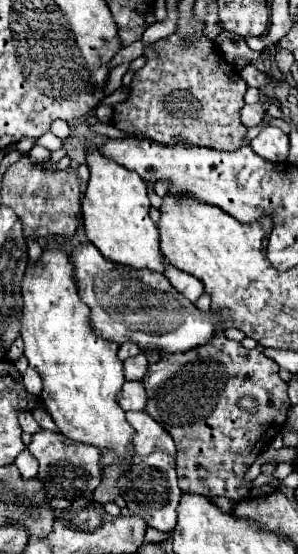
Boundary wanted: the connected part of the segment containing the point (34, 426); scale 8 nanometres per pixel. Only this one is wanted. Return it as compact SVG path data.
M28 411L20 415L20 427L22 427L22 429L24 429L26 433L30 433L30 435L42 429L42 427L40 427L40 425L38 425L38 423L34 421L34 417L32 417L32 413L28 413Z

